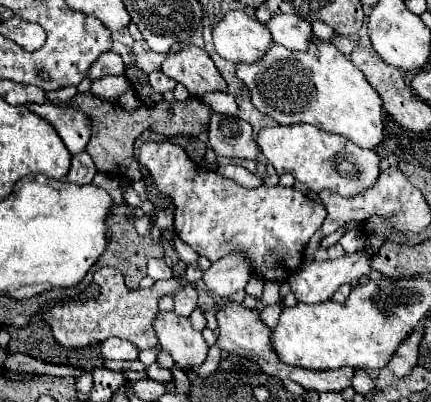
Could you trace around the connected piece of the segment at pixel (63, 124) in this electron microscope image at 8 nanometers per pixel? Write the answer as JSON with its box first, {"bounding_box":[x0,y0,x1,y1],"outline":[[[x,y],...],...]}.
{"bounding_box":[28,102,90,154],"outline":[[[50,102],[30,104],[28,108],[46,122],[50,122],[52,128],[56,128],[58,136],[64,140],[70,154],[78,154],[86,148],[90,140],[90,122],[84,114],[72,108],[58,108]]]}

